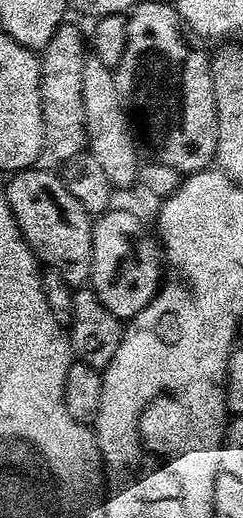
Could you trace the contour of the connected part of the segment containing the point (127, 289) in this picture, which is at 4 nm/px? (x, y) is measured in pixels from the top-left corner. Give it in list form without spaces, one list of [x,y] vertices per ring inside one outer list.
[[[109,208],[99,215],[92,224],[92,276],[90,279],[91,289],[95,290],[98,300],[114,312],[114,316],[121,320],[133,318],[154,296],[160,291],[162,285],[162,254],[158,249],[158,242],[155,237],[148,235],[146,227],[140,223],[136,214],[128,210],[116,210]]]

